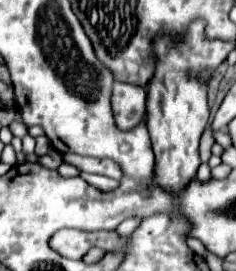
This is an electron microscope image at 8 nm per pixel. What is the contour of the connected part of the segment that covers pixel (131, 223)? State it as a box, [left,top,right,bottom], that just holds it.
[116,217,141,236]

